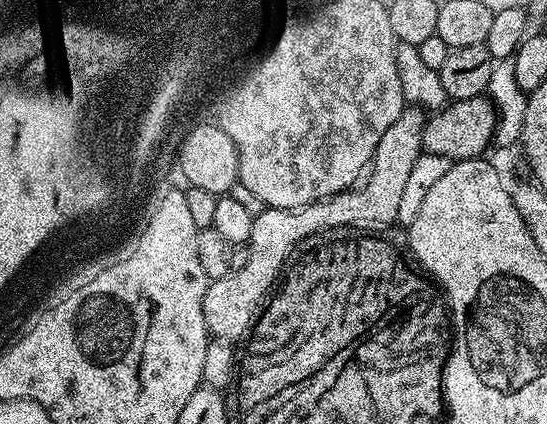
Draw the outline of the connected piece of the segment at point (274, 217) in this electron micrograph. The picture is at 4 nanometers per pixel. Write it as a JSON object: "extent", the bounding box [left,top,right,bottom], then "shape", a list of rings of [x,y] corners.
{"extent":[203,106,426,340],"shape":[[[406,106],[395,125],[391,125],[391,129],[383,133],[371,164],[373,180],[358,195],[342,193],[294,211],[266,207],[258,213],[253,221],[245,262],[227,277],[212,280],[203,299],[205,320],[214,340],[244,340],[252,332],[253,325],[263,310],[263,304],[282,278],[295,248],[304,244],[310,235],[329,233],[334,229],[352,229],[357,233],[388,232],[385,230],[396,221],[397,214],[401,211],[409,178],[418,170],[423,154],[421,142],[426,118],[426,112],[422,108]]]}

